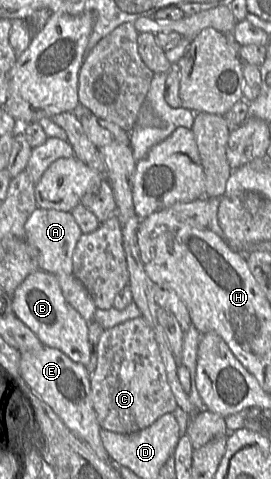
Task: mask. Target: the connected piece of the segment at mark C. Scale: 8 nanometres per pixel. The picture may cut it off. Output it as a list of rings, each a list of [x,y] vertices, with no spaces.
[[[143,316],[104,329],[96,353],[97,365],[90,375],[90,387],[101,428],[120,434],[135,433],[176,409],[158,344]]]

